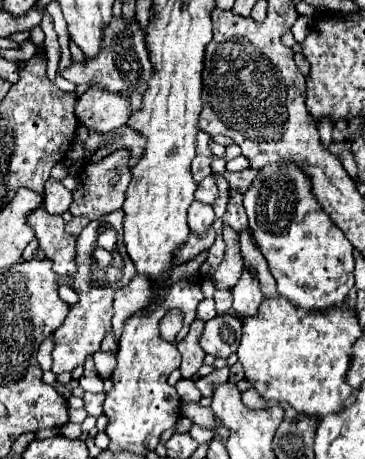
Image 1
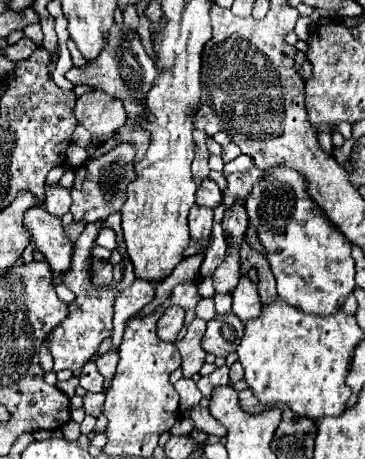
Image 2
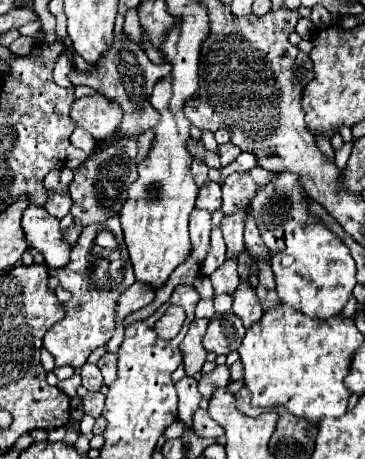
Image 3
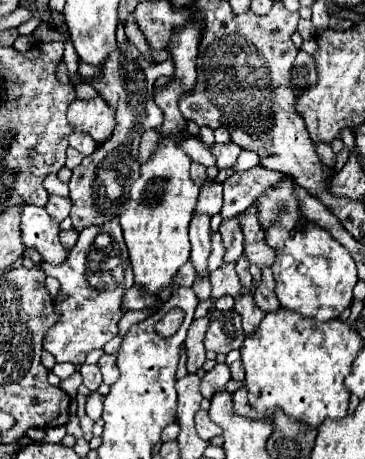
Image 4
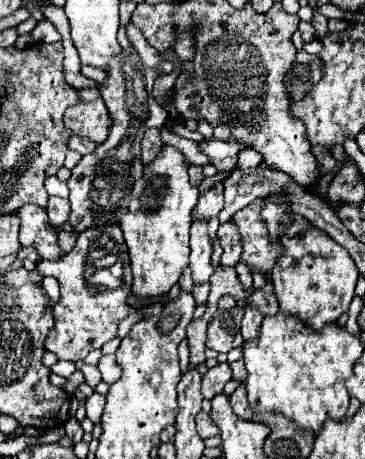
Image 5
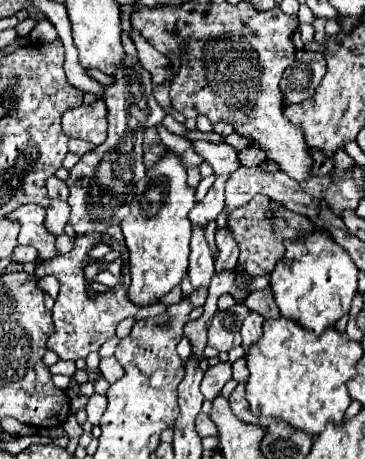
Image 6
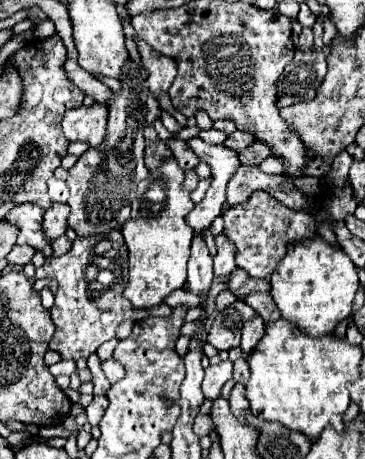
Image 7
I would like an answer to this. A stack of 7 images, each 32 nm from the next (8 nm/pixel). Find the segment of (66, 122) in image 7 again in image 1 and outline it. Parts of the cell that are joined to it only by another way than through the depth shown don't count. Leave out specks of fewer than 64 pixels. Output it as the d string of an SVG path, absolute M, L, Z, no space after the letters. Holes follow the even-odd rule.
M92 86L76 102L76 118L92 132L108 134L124 126L130 118L130 104L124 96Z

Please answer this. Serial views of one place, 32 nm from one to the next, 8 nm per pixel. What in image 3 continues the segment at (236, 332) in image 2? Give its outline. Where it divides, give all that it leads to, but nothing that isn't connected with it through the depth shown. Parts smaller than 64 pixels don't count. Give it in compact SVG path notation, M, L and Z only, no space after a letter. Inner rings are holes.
M234 312L214 314L210 318L210 324L208 324L202 344L210 352L228 354L228 352L240 348L244 334L246 334L246 330L242 326L242 320Z

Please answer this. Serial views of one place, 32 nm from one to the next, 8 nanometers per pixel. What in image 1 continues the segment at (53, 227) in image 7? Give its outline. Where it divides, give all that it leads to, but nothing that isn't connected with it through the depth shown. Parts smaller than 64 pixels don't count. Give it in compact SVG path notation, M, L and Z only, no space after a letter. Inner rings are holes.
M48 180L46 182L46 192L44 192L44 208L50 214L64 214L68 212L72 204L72 192L62 186L58 180Z

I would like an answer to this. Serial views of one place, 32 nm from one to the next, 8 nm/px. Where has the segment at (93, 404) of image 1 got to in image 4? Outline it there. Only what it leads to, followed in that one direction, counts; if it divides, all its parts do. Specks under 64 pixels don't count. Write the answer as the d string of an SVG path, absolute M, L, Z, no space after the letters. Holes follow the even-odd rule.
M92 392L86 398L86 414L96 422L102 416L102 408L104 408L104 396L98 392Z

